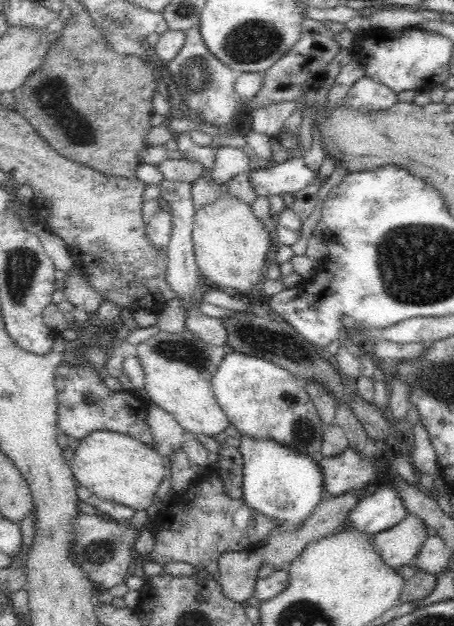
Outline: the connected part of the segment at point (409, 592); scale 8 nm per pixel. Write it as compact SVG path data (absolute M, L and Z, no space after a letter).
M412 564L396 567L395 570L404 582L399 597L401 603L414 602L432 593L437 580L436 574L420 571Z

